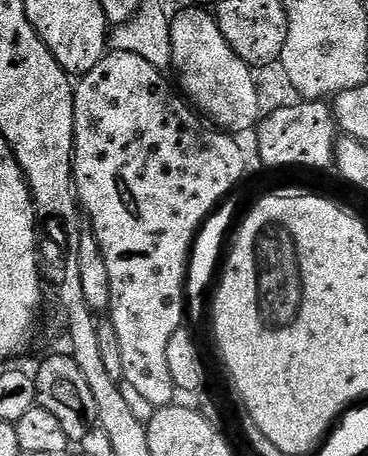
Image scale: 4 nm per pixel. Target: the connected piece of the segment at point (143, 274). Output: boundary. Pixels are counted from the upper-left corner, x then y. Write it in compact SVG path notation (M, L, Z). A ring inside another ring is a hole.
M111 51L99 64L92 66L87 76L77 81L74 89L74 187L78 189L78 199L88 217L89 227L98 239L104 254L104 262L108 262L108 279L112 282L112 302L108 309L108 321L116 328L120 338L120 349L123 354L123 380L134 387L154 409L169 408L175 403L176 389L172 382L172 370L168 367L168 342L172 342L172 334L183 327L182 321L182 287L188 284L188 265L191 259L191 244L197 220L214 200L229 189L242 172L242 160L247 153L237 144L233 135L215 130L213 127L202 128L203 121L199 113L179 93L175 85L162 77L163 69L152 62L144 62L136 54Z

